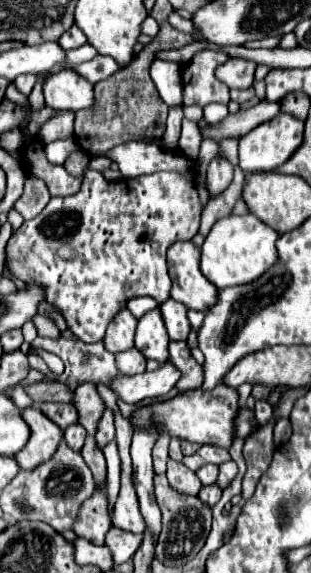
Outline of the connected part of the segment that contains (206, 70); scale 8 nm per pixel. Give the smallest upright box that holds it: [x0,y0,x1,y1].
[181,48,229,106]

